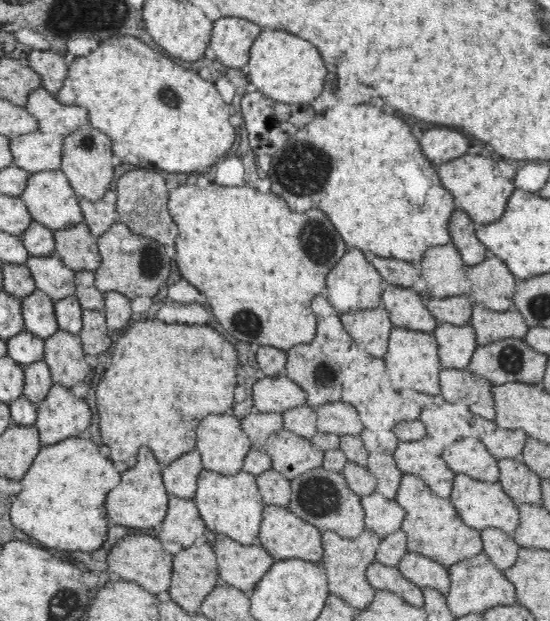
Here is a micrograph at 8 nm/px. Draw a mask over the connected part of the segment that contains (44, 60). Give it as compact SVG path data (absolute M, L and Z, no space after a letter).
M32 50L26 58L28 66L32 67L42 79L42 87L56 95L62 88L69 64L64 56L52 50Z

